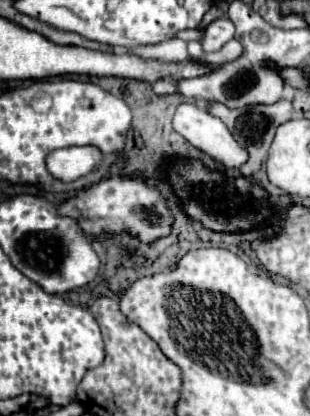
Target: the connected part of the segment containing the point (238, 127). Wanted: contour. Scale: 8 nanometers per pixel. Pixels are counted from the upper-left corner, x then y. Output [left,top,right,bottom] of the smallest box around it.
[210,99,294,177]

